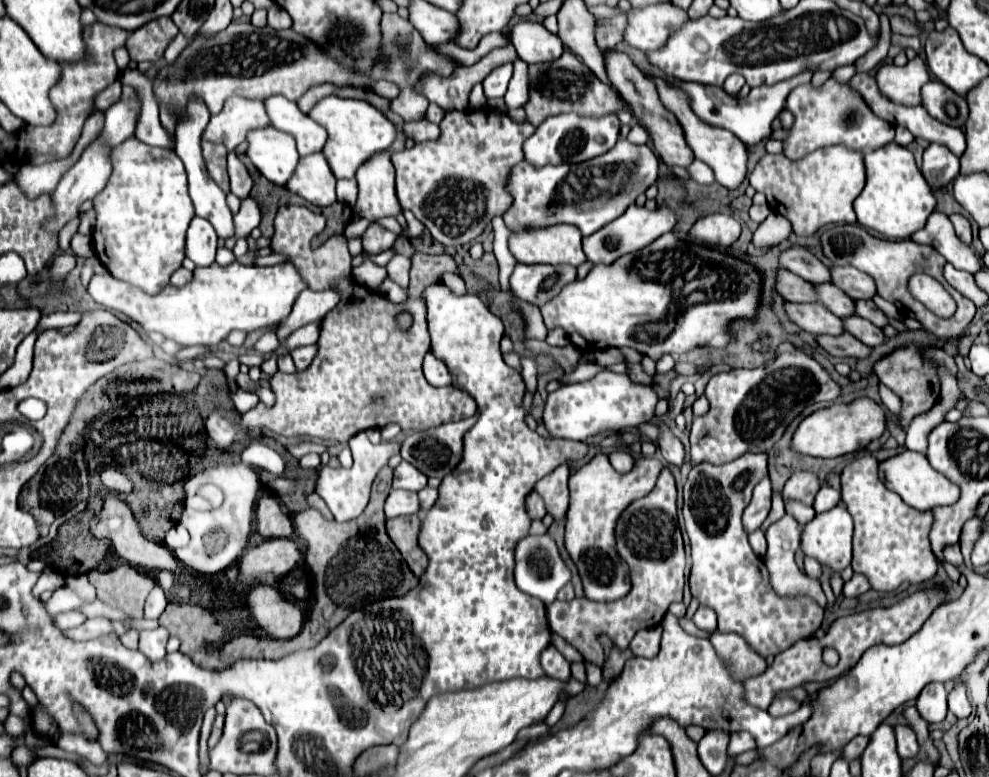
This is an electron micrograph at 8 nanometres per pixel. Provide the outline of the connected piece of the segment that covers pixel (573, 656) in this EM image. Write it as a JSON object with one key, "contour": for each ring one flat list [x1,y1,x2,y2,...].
{"contour":[[552,633,552,639,554,639,554,645,564,653,568,661,582,661,582,655,580,651,576,651,576,647,572,647,570,643,564,643,564,639,560,639,556,633]]}

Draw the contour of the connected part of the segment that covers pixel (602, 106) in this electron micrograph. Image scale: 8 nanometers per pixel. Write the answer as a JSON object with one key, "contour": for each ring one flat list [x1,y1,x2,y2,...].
{"contour":[[564,51,564,55,560,55,560,59,552,63,528,65,528,81,530,81,530,97,522,105,522,109,526,111,526,117,534,127,538,127,546,117,560,113,600,117,626,109,626,103,624,99,620,99,618,91,614,91,606,83,600,83,600,79,596,79,592,71,588,79,588,67,584,67,584,63,572,51]]}

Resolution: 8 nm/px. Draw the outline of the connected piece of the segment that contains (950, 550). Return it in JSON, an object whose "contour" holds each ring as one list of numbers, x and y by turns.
{"contour":[[954,543,952,547,944,547,944,559,950,561,952,565,962,565,962,555,960,555,960,545]]}

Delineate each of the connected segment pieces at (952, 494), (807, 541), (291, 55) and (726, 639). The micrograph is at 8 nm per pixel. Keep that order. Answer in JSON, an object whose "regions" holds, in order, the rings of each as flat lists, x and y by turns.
{"regions":[[[906,449,900,455,894,455,886,461,880,461,880,475,882,475,884,485,890,491,898,493,904,499,904,503,908,503,910,507,920,509,920,511,926,511,934,505,952,505,952,503,956,503,956,499,960,495,960,489,950,479,940,475,928,463,928,457,924,453,916,453,916,451]],[[836,505,834,509,826,513,818,513,810,523,804,525,804,531,802,531,802,553,826,565,832,571,830,584,836,598,842,594,844,585,840,572,846,569,852,561,852,531,854,531,854,523,844,505]],[[230,23,216,39,200,39,200,33,190,39,188,47,170,65,164,63,156,67,152,79,152,89,158,105,174,107,178,123,188,119,186,105,192,97,204,101,210,115,222,109,230,95,240,95,244,99,264,99,268,95,286,95,296,101,308,87,320,83,334,85,354,85,360,87,368,83,366,75,356,75,348,67,336,63,334,59,320,53,320,49,304,35,292,29,276,31,272,27,254,27,252,23]],[[712,633,712,645,716,653,728,663,732,675,738,679,748,679,766,671,766,661,750,645,736,633]]]}

